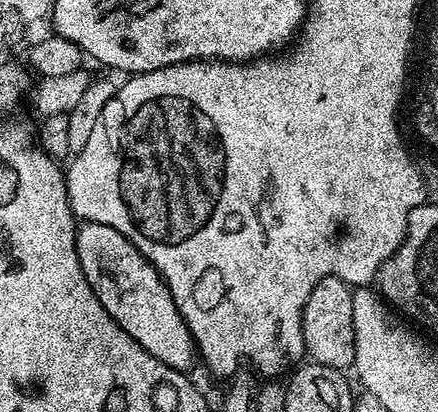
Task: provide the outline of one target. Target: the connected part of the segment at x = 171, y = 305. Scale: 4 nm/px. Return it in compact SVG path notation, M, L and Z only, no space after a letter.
M88 222L79 227L76 247L81 255L93 254L100 266L109 274L111 285L120 298L120 310L124 313L123 325L127 333L143 350L153 354L159 362L174 367L181 372L187 371L194 358L194 339L187 323L176 308L171 291L162 281L162 275L149 259L137 253L137 248L125 234L97 222Z

